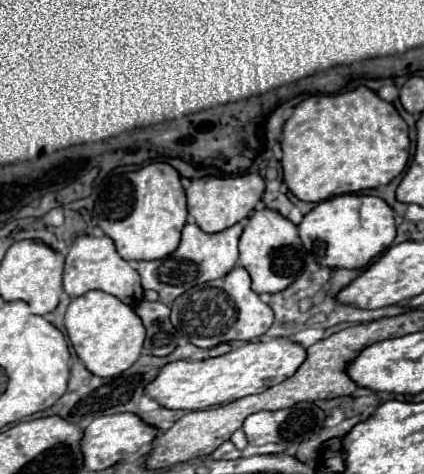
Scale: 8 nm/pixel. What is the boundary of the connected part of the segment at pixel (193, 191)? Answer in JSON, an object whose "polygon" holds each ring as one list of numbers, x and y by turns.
{"polygon":[[245,174,237,178,207,176,201,180,191,180,191,186,187,190,189,216,193,216,195,224,207,234,223,232,233,224,237,224,239,220,247,218,257,206,257,202,261,200,263,192,265,192,265,182,261,180,259,174]]}

